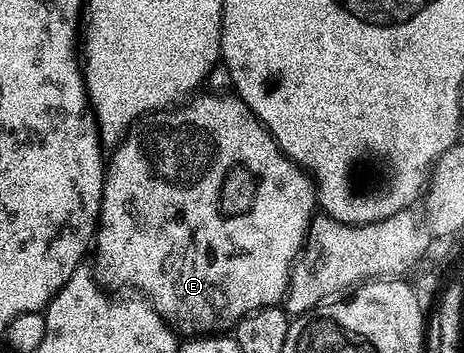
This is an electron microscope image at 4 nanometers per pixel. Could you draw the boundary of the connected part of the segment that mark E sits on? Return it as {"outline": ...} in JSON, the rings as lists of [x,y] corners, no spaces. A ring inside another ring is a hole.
{"outline":[[[196,94],[179,106],[165,108],[163,112],[150,112],[141,116],[119,144],[111,149],[106,160],[104,189],[100,203],[100,223],[96,226],[94,237],[94,272],[99,283],[125,284],[128,288],[137,288],[143,294],[152,309],[177,333],[185,337],[210,336],[224,334],[235,329],[238,321],[249,312],[259,308],[271,308],[279,305],[288,292],[292,266],[296,263],[305,240],[308,237],[309,224],[317,211],[316,186],[311,176],[300,165],[285,156],[274,142],[263,122],[254,115],[250,106],[235,94]]]}

